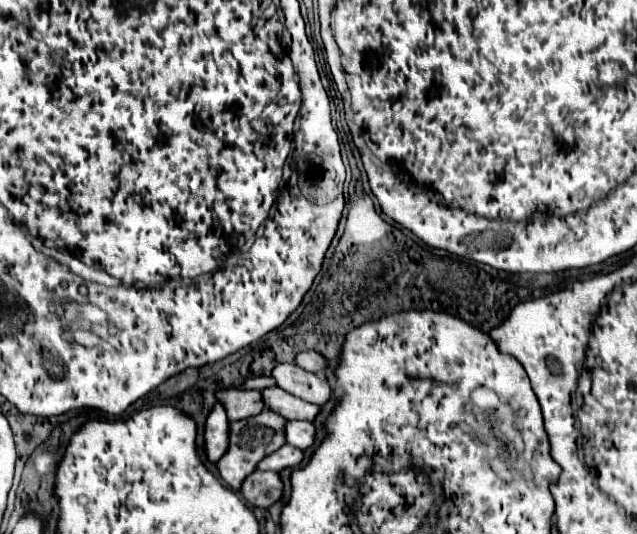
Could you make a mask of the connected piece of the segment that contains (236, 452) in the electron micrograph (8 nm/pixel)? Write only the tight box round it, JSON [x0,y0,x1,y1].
[217,410,287,494]

